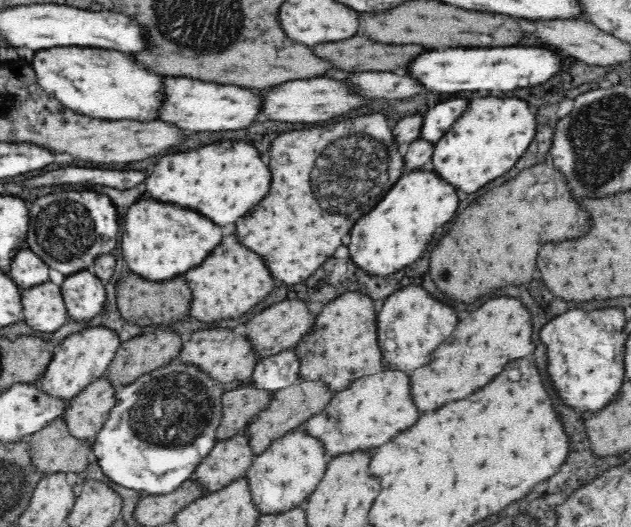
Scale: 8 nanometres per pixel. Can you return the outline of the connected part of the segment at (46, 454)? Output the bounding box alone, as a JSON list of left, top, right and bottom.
[28,416,93,477]

